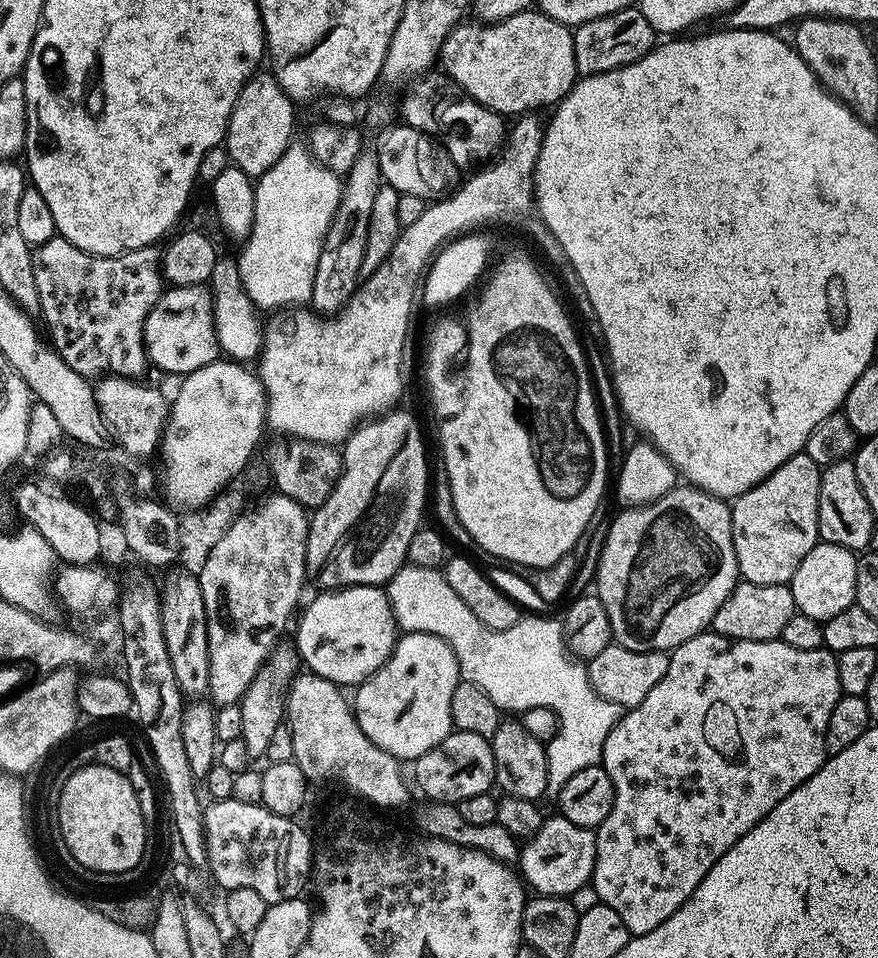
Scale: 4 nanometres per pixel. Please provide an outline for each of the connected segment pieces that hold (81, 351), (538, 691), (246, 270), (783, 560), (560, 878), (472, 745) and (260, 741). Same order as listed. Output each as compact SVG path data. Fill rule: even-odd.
M57 234L35 245L32 260L34 282L40 299L40 316L48 323L48 332L52 335L51 347L68 363L68 367L85 378L105 378L110 375L142 377L144 367L150 364L148 349L144 346L144 320L166 288L161 249L149 246L122 252L119 256L94 256Z
M405 566L394 574L394 578L386 585L388 600L392 603L392 612L396 615L397 625L405 633L425 632L442 638L450 646L456 664L460 667L460 680L474 682L502 710L510 708L511 713L523 714L534 706L553 708L560 718L560 729L556 731L554 739L547 741L548 749L548 792L559 793L560 787L578 770L586 770L586 766L600 764L604 759L604 743L610 730L616 727L620 720L622 709L620 705L602 698L590 686L588 670L583 663L569 658L564 651L564 637L562 624L559 619L543 620L540 614L525 615L514 626L506 630L493 630L487 628L454 590L450 590L450 582L446 582L443 571L434 568L414 568Z
M293 142L254 185L262 207L253 212L252 231L246 236L248 245L238 257L242 286L260 310L284 310L301 305L298 303L302 300L311 301L318 254L340 201L341 177L318 163L303 143Z
M807 451L788 457L786 463L778 466L761 484L755 484L749 492L731 501L732 541L739 575L750 584L788 584L794 570L802 566L802 558L814 550L820 540L818 522L818 494L820 493L821 465L809 458Z
M553 814L524 841L518 852L518 872L533 893L571 897L573 892L591 881L596 857L596 833L593 829L574 826L574 822L564 816Z
M453 730L442 742L438 742L438 746L418 757L414 762L414 768L416 768L416 782L429 795L427 797L444 804L457 805L462 798L474 798L474 794L492 792L496 784L496 763L492 753L492 741L482 734Z
M277 643L269 652L268 659L261 665L254 680L250 682L246 694L241 698L239 705L242 714L242 734L240 739L246 742L249 757L267 757L270 737L274 735L274 730L278 730L280 724L285 723L288 690L298 675L296 667L301 667L301 664L298 652L291 643Z

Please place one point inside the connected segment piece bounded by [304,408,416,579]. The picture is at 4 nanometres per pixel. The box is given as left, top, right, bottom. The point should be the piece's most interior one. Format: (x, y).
(367, 452)

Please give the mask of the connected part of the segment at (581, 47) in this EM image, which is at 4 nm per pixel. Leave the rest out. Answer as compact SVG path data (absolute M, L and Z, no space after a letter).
M639 7L623 8L614 14L606 14L602 18L594 18L590 22L579 25L572 33L577 73L581 77L595 76L597 72L609 72L612 68L621 68L623 64L634 62L646 55L647 52L651 52L657 40L658 33L652 29L650 22L646 22L646 18L640 13Z

